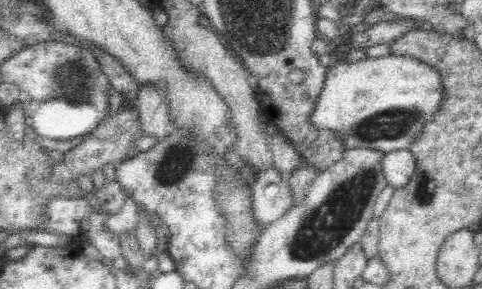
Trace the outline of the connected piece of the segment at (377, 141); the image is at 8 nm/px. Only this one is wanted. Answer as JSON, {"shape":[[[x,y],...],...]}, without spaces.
{"shape":[[[406,55],[332,63],[312,110],[311,124],[319,130],[334,130],[346,150],[372,148],[390,153],[410,149],[430,120],[438,117],[438,110],[446,98],[442,78],[432,65]]]}

